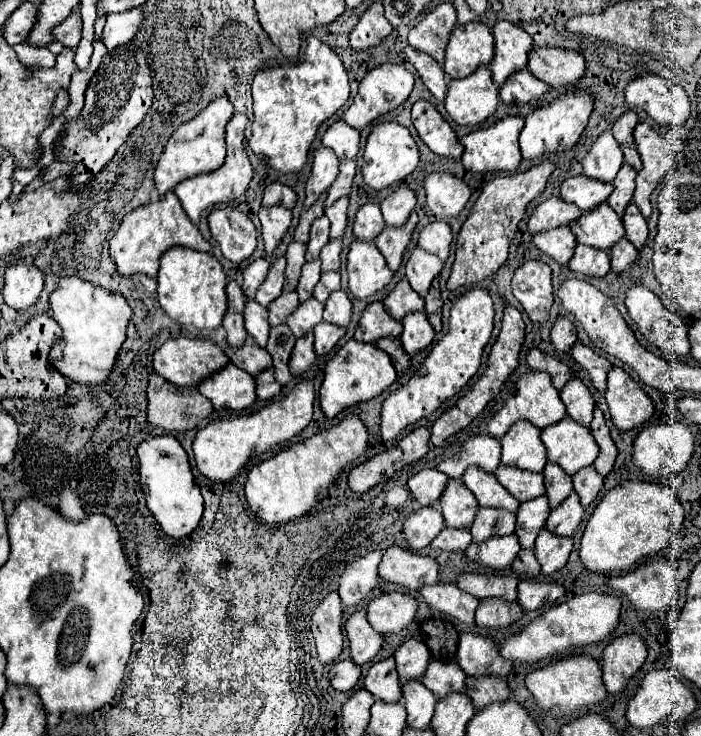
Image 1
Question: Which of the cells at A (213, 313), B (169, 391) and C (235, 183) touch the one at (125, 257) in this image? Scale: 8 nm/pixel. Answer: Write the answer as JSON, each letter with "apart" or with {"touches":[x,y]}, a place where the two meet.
{"A":{"touches":[174,246]},"B":"apart","C":{"touches":[183,208]}}

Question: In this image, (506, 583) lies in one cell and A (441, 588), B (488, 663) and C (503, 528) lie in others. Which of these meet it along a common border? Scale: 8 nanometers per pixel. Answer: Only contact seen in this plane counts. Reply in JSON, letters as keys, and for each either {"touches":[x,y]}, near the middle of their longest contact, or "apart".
{"A":{"touches":[465,591]},"B":"apart","C":"apart"}

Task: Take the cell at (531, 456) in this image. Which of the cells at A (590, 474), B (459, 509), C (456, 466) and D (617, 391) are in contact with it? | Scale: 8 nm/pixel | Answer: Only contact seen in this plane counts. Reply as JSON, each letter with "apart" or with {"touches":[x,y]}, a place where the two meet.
{"A":"apart","B":"apart","C":{"touches":[500,451]},"D":"apart"}

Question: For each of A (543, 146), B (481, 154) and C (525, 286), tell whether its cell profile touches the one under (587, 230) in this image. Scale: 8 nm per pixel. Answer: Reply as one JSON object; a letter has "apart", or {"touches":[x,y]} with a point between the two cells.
{"A":"apart","B":"apart","C":"apart"}

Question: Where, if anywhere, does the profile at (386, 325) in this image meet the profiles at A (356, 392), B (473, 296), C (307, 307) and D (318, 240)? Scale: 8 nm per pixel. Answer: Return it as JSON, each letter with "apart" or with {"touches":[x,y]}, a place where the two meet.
{"A":{"touches":[364,341]},"B":"apart","C":"apart","D":"apart"}

